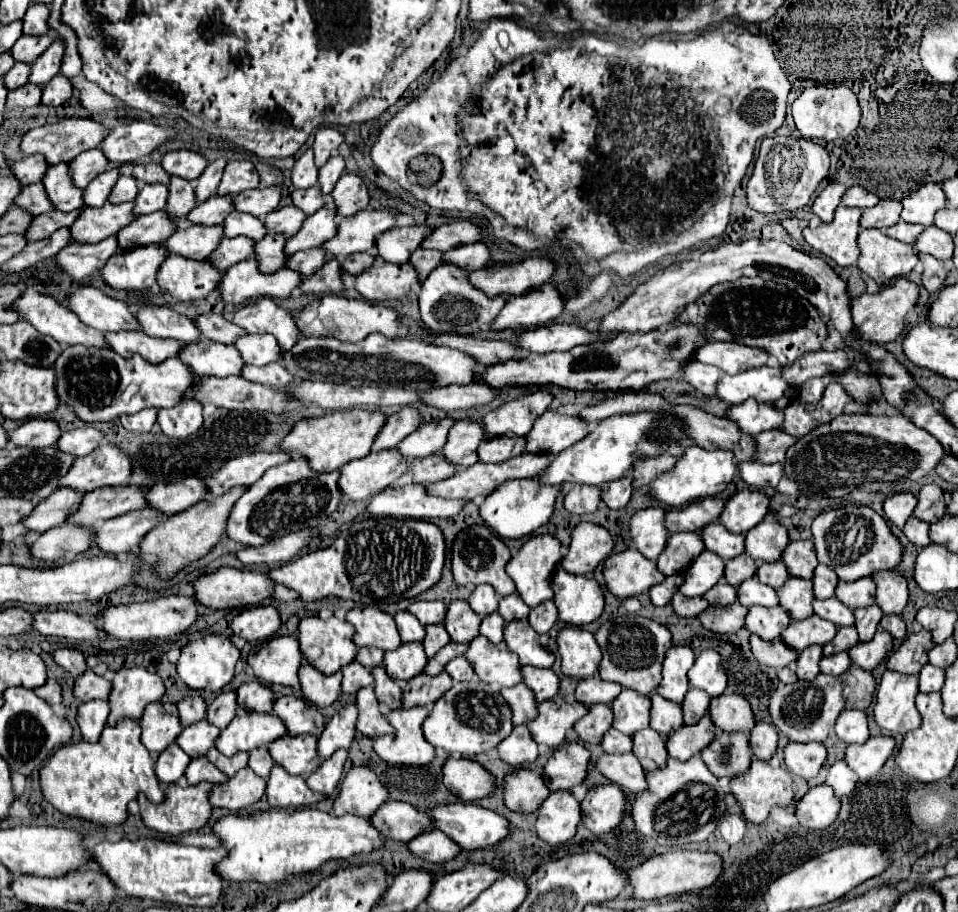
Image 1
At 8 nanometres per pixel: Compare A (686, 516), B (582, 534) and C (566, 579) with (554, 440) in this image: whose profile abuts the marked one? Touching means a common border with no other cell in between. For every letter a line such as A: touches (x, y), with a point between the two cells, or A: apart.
A: apart
B: apart
C: apart

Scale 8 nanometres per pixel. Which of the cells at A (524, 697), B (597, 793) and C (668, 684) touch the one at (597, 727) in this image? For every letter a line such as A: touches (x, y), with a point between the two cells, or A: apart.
A: apart
B: apart
C: apart

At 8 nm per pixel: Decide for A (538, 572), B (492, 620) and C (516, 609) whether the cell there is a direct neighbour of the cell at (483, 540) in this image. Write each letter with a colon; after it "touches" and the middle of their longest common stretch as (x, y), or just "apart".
A: touches (509, 575)
B: apart
C: touches (507, 595)

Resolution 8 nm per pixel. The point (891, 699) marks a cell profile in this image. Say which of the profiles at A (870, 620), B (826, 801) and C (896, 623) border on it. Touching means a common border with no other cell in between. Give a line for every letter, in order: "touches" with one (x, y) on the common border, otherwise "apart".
A: apart
B: apart
C: apart

